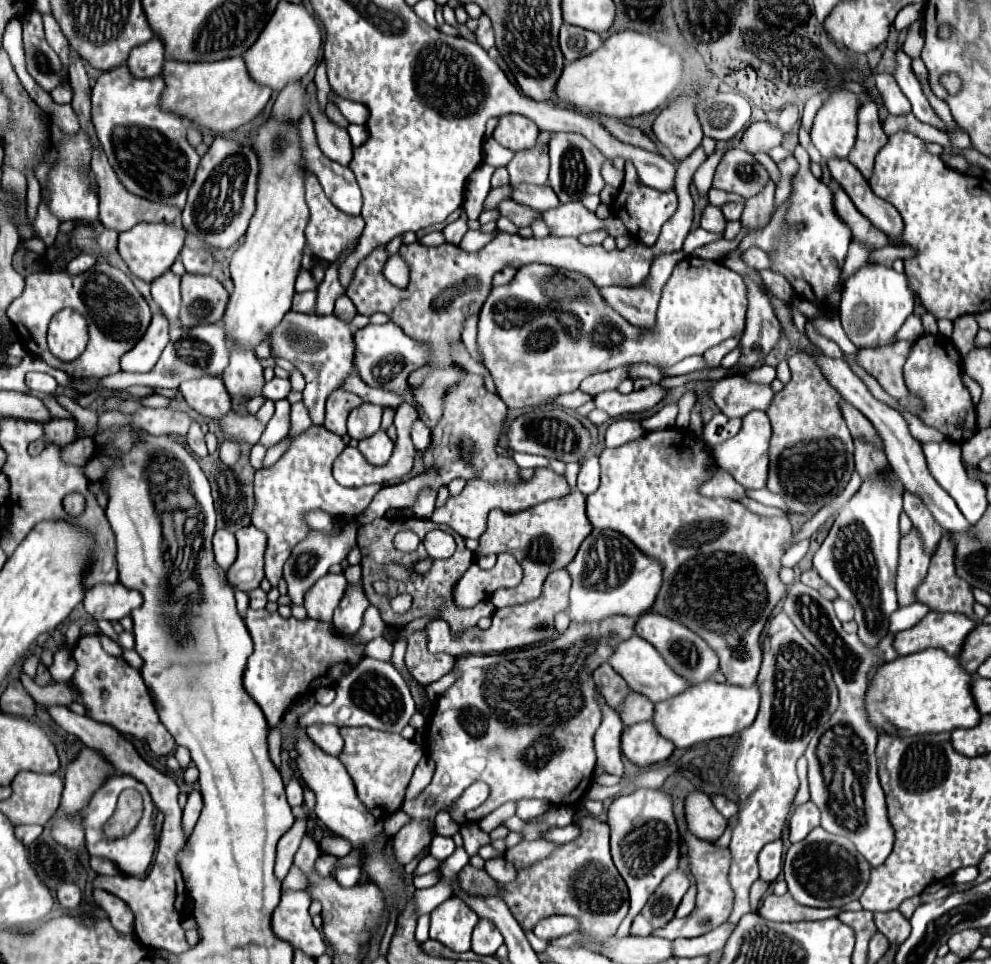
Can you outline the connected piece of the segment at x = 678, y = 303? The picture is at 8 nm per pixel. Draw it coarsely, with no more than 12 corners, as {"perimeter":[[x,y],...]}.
{"perimeter":[[686,257],[654,327],[584,275],[520,267],[476,345],[508,409],[744,331],[746,285]]}

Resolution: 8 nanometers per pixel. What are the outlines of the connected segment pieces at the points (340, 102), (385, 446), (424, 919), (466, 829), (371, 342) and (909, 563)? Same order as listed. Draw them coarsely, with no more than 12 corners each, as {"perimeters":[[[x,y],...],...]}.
{"perimeters":[[[332,91],[332,103],[348,123],[364,125],[368,121],[366,105],[338,97]],[[382,429],[362,439],[360,453],[372,465],[384,465],[394,441]],[[422,915],[416,925],[416,941],[428,939],[428,915]],[[477,823],[461,826],[464,849],[476,855],[490,843],[490,835]],[[396,323],[356,331],[370,387],[402,393],[426,349]],[[912,529],[900,539],[898,605],[916,601],[930,557]]]}

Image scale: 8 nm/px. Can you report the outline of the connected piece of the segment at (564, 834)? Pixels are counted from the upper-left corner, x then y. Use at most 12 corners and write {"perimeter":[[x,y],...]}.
{"perimeter":[[576,823],[550,829],[544,839],[570,843],[580,837]]}

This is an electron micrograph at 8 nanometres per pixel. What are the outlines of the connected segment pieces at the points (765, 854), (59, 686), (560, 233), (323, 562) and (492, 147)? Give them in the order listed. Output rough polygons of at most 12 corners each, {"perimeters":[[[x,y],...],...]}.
{"perimeters":[[[782,841],[764,845],[758,855],[760,879],[774,883],[782,871]],[[22,673],[22,685],[40,705],[68,705],[68,683],[40,687]],[[580,201],[562,203],[542,213],[556,237],[578,237],[606,229],[626,233],[620,219],[602,221]],[[356,523],[312,531],[284,565],[292,605],[356,545]],[[494,137],[484,141],[484,161],[508,165],[514,151],[498,145]]]}

